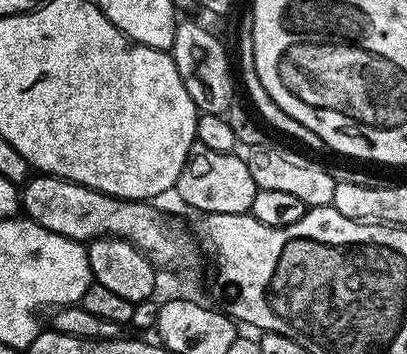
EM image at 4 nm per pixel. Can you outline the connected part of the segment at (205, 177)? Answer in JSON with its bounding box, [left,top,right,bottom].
[177,142,258,214]

